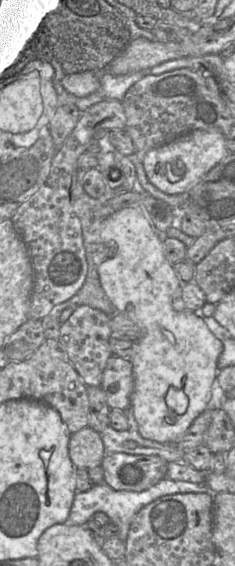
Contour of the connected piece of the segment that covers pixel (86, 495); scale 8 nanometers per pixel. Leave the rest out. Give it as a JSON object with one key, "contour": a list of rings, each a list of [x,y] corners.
{"contour":[[[163,478],[155,485],[143,491],[126,491],[114,490],[106,483],[94,485],[85,492],[76,492],[70,509],[70,513],[66,522],[67,525],[85,525],[96,512],[103,512],[109,518],[110,522],[118,527],[118,537],[126,541],[128,531],[134,516],[146,505],[166,495],[177,493],[211,493],[210,488],[206,484],[195,484],[186,481],[171,480]]]}

